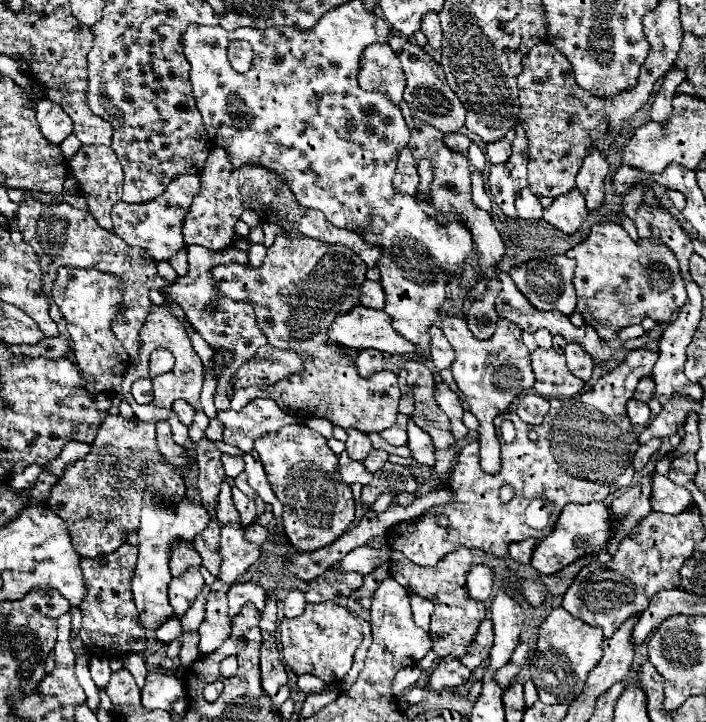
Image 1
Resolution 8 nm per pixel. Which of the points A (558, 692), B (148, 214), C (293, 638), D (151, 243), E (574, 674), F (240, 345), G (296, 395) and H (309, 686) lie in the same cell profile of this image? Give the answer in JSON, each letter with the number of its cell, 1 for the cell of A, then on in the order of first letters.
{"A":1,"B":2,"C":3,"D":2,"E":1,"F":4,"G":5,"H":6}

